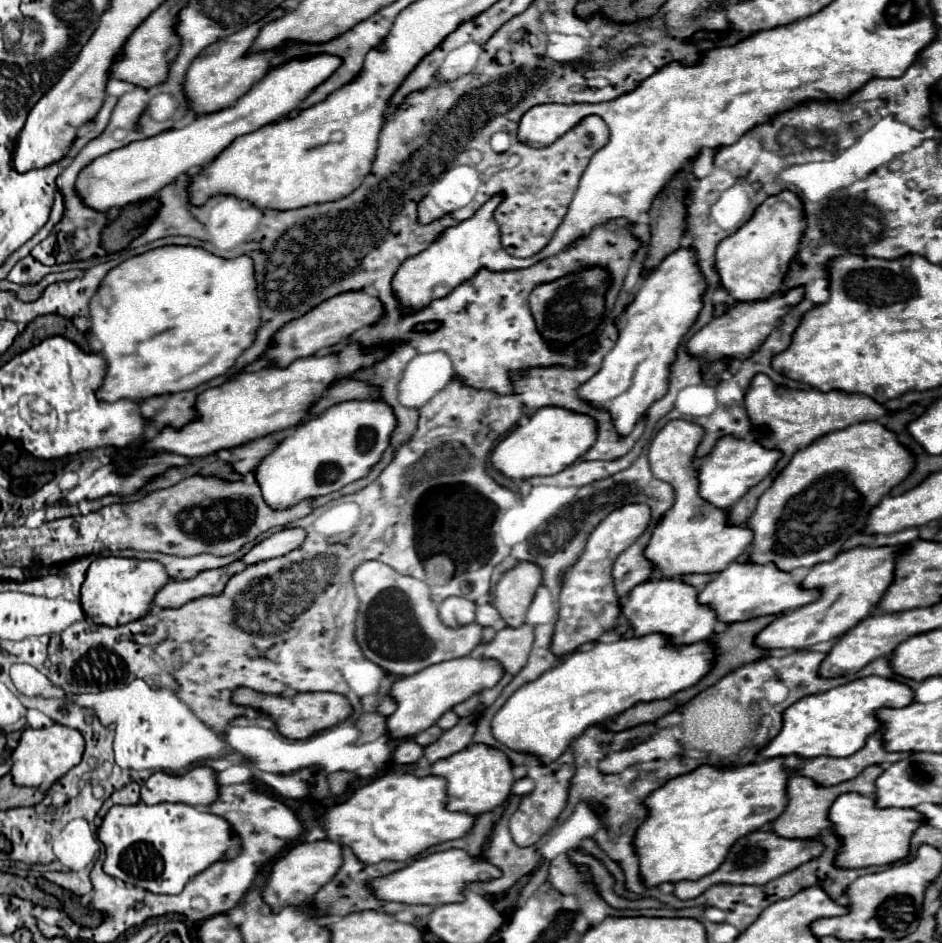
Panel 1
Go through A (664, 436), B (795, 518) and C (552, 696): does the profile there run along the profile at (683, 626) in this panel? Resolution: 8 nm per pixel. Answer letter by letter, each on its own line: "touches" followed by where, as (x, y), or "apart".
A: touches (669, 577)
B: apart
C: touches (669, 638)

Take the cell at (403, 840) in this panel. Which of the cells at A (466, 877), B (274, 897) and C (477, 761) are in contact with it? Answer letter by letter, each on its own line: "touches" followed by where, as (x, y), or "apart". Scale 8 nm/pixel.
A: touches (416, 857)
B: touches (335, 841)
C: touches (447, 796)

